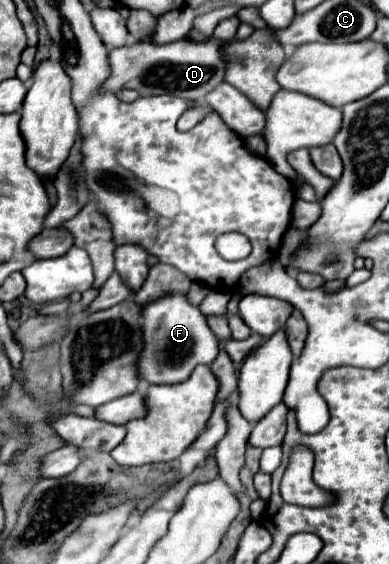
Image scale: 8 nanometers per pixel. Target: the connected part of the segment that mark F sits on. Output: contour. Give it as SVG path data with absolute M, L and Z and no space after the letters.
M184 293L162 295L142 307L144 349L138 357L138 373L150 385L182 383L196 365L210 365L218 355L218 339L212 335L206 317L190 305Z

